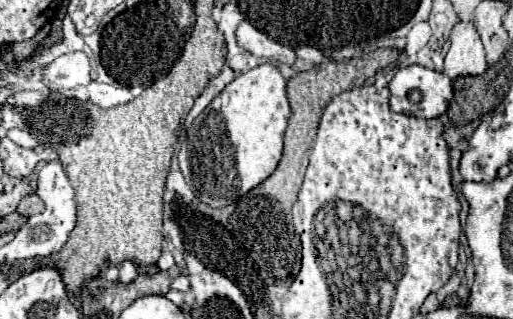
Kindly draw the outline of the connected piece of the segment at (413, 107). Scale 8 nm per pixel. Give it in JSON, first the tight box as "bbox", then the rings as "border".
{"bbox":[389,64,453,118],"border":[[[417,64],[399,68],[393,80],[389,82],[389,90],[391,90],[391,96],[389,96],[391,110],[409,114],[409,116],[417,116],[417,118],[437,118],[445,114],[453,98],[453,84],[449,76],[445,76],[443,72],[429,70],[425,66],[417,66]]]}

